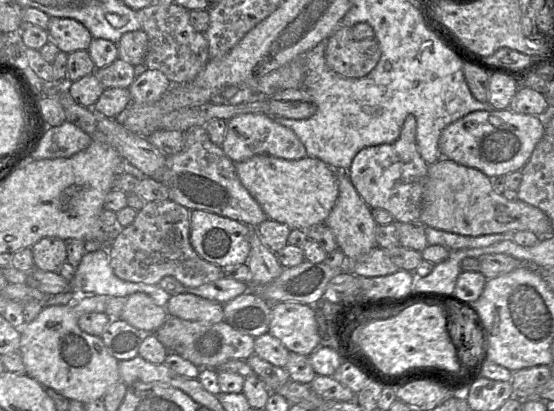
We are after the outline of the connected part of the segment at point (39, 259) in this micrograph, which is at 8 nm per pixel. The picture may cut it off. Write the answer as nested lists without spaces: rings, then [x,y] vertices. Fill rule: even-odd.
[[[45,237],[31,247],[35,268],[42,271],[58,272],[67,261],[66,242],[56,237]]]

